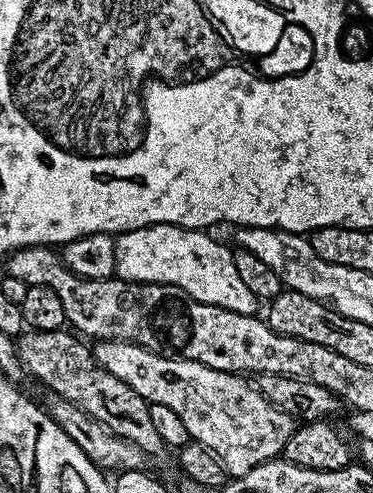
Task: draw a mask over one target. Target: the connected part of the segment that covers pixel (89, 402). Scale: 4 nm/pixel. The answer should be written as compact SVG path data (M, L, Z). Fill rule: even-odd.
M25 330L17 336L16 346L18 356L25 372L35 375L48 390L59 399L72 401L88 417L100 421L112 433L132 441L132 445L140 445L148 457L154 457L164 451L160 433L152 425L150 404L132 385L124 385L120 377L112 377L108 369L101 367L94 360L93 350L81 343L83 340L69 330L61 331L32 331Z

